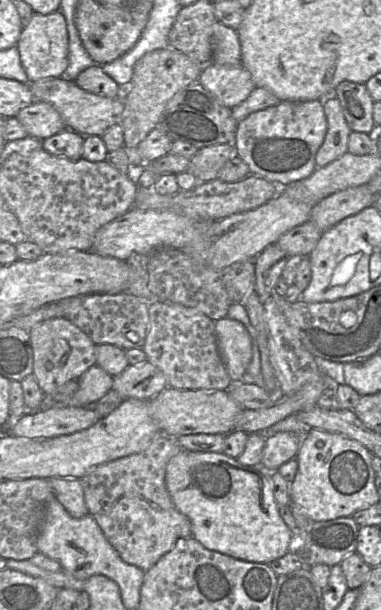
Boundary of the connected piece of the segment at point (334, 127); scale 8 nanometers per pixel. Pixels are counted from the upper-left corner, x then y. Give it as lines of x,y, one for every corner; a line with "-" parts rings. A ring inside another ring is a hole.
328,96
323,100
323,109
327,121
324,141
315,156
317,167
324,167
347,152
347,142
352,131
345,120
337,98

